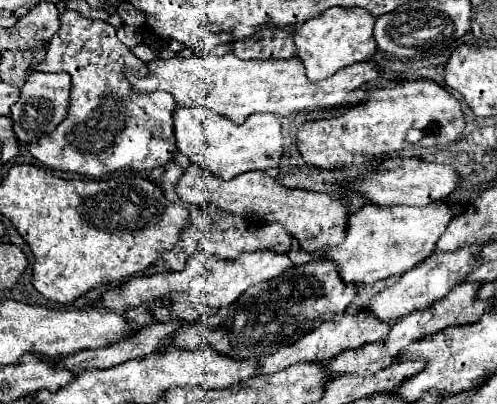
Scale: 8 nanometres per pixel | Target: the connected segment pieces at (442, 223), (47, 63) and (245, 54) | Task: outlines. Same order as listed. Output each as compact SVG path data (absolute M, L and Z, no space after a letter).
M436 201L428 207L362 205L350 213L344 241L316 255L334 261L346 285L370 285L392 275L402 275L424 261L424 257L430 257L452 217L454 213L446 201Z
M66 9L60 15L60 29L48 43L48 53L42 63L34 63L32 71L66 71L72 77L72 91L70 91L70 109L66 121L62 121L52 133L40 139L36 145L28 145L30 153L44 165L60 171L72 171L80 175L100 177L112 171L144 171L164 165L168 159L174 157L176 139L174 139L174 125L172 113L176 109L176 99L170 93L156 91L156 93L132 93L132 85L128 85L126 71L136 75L148 75L146 63L140 61L118 37L116 27L100 19L82 17L78 11Z
M292 27L258 29L256 37L234 43L234 55L240 59L290 59L296 55L292 31Z

